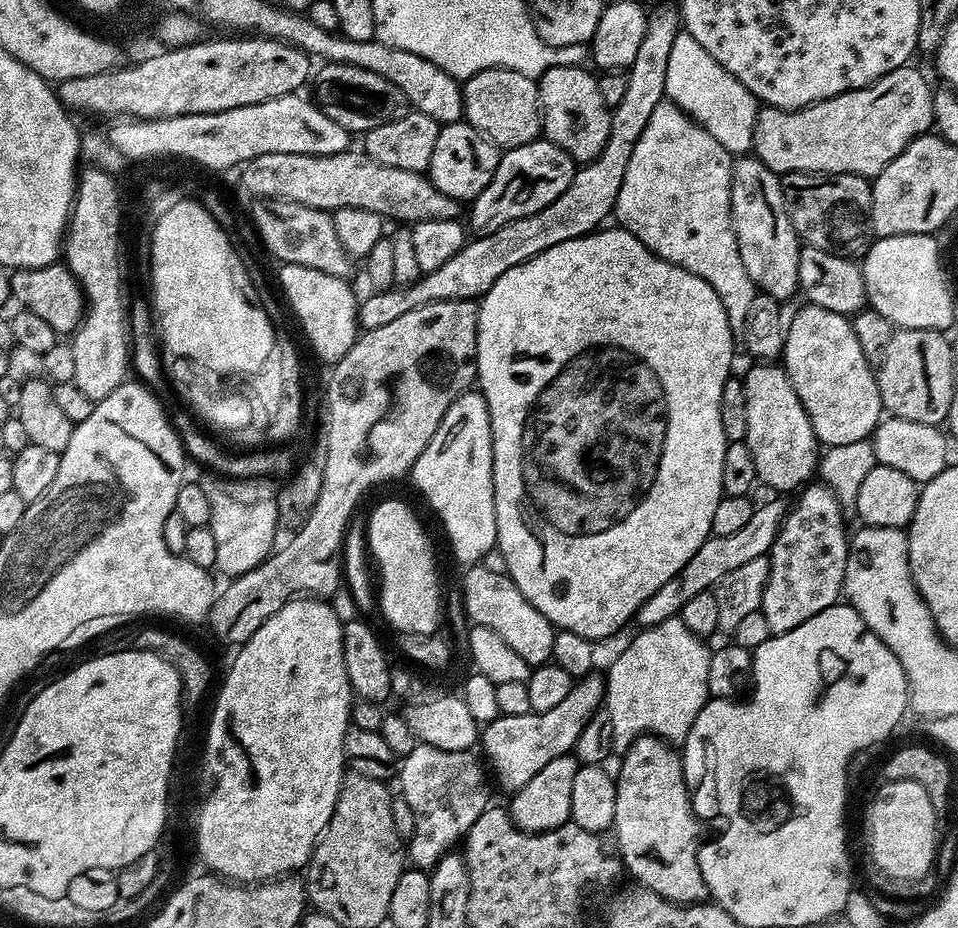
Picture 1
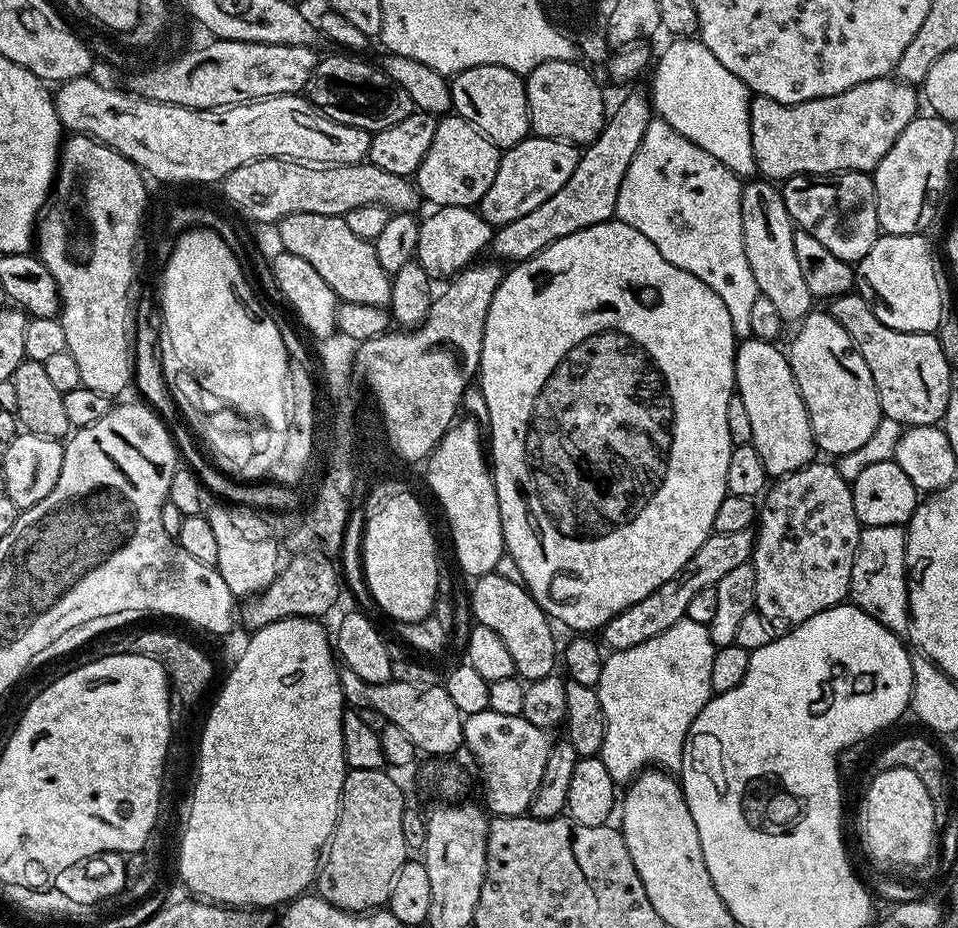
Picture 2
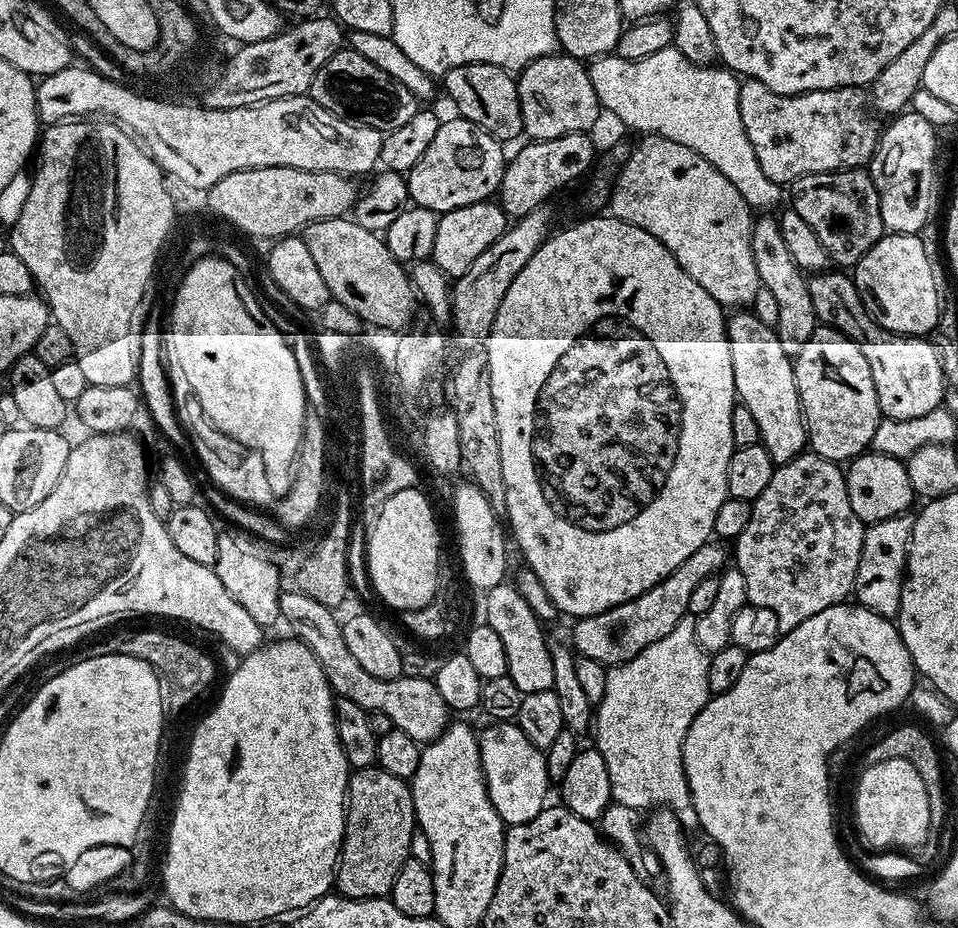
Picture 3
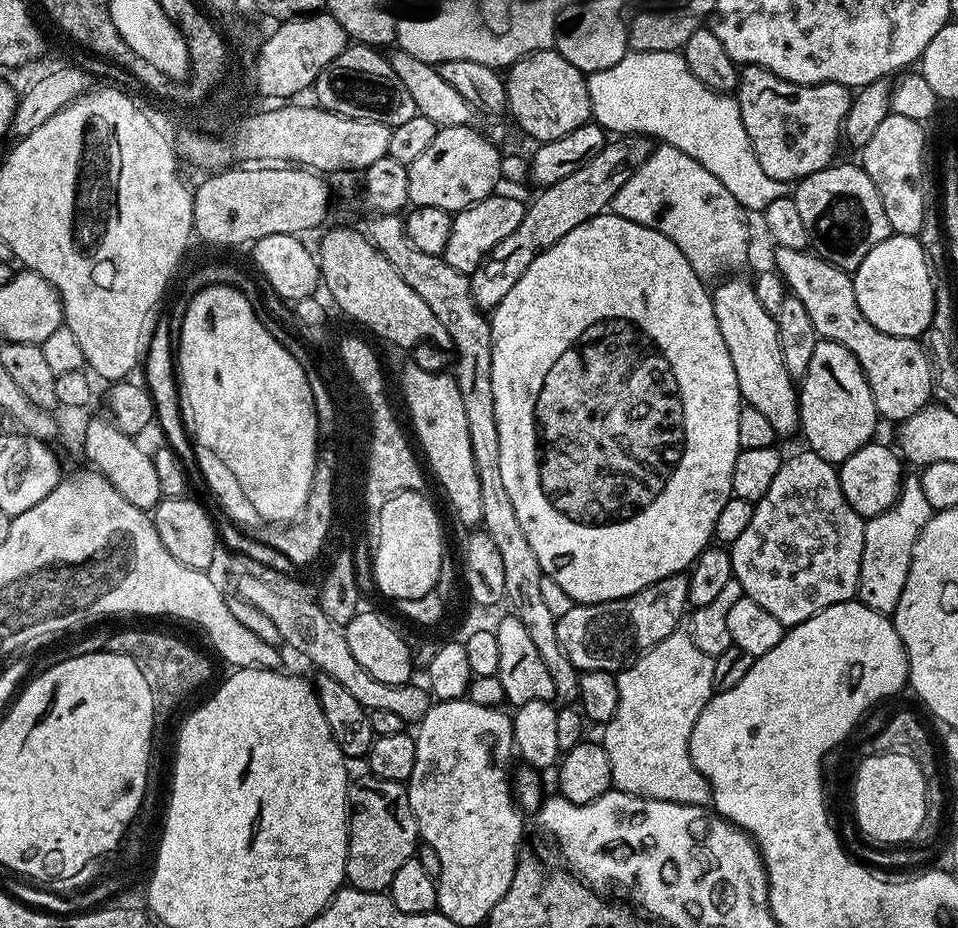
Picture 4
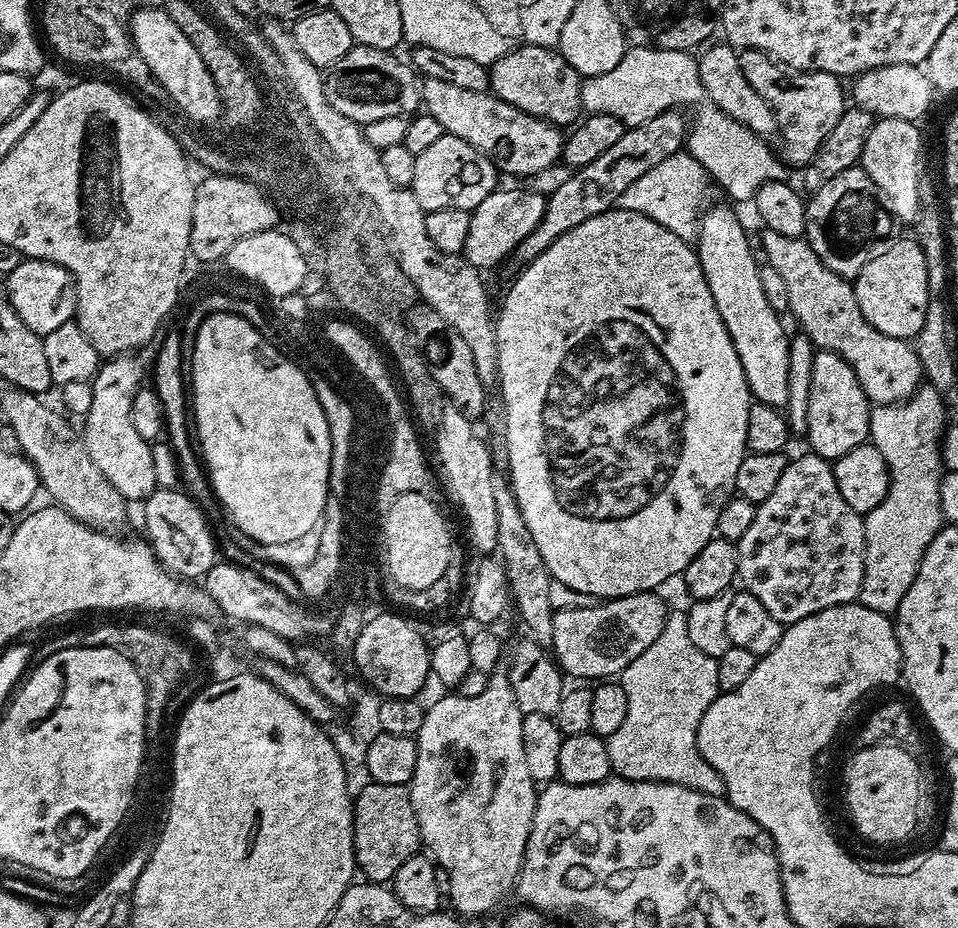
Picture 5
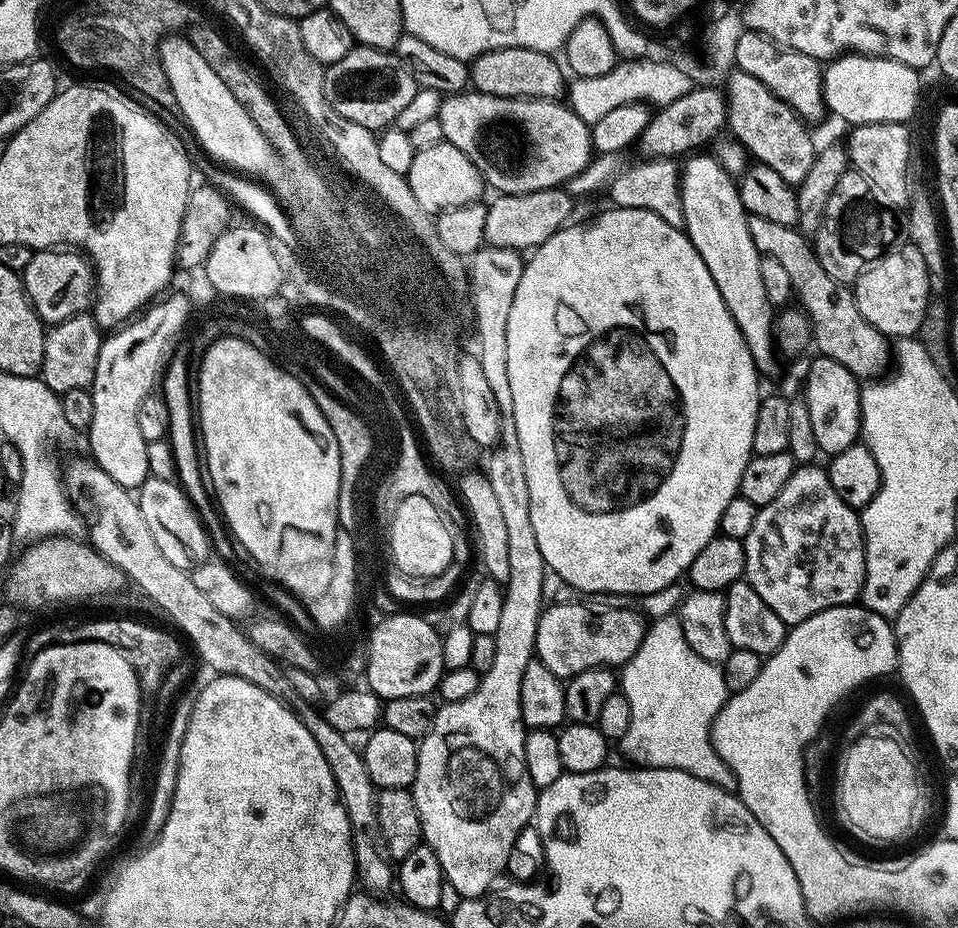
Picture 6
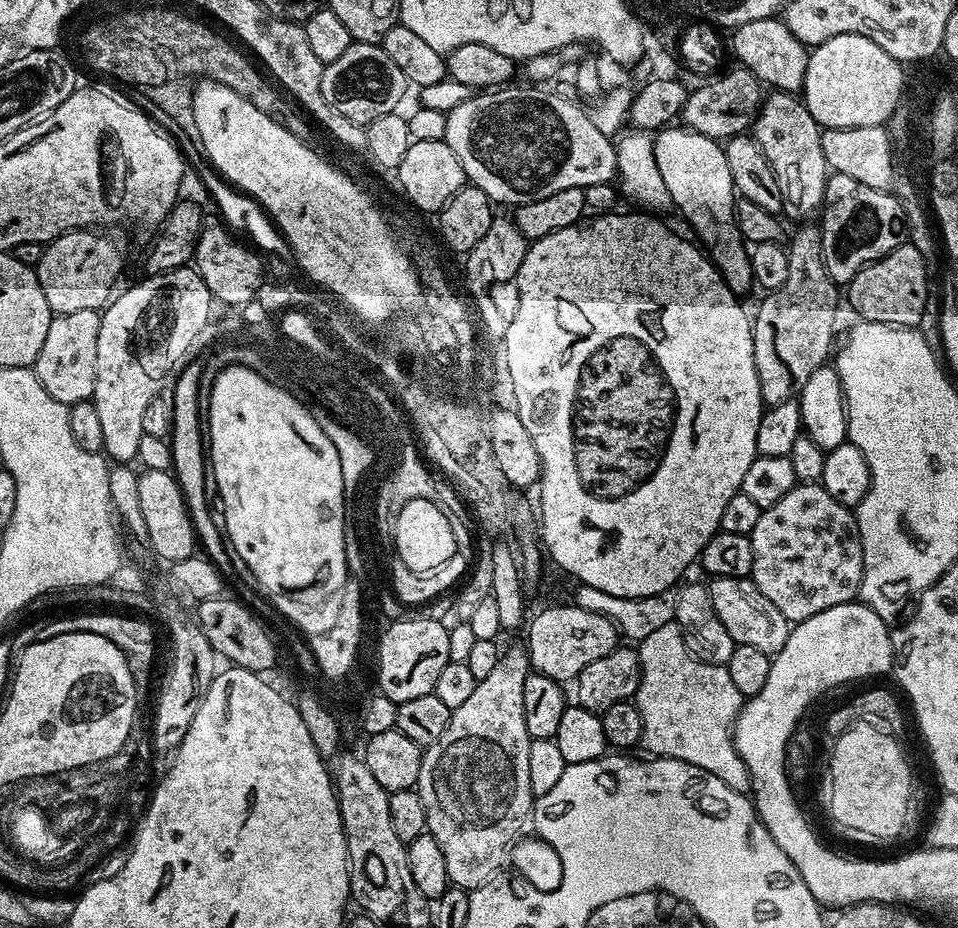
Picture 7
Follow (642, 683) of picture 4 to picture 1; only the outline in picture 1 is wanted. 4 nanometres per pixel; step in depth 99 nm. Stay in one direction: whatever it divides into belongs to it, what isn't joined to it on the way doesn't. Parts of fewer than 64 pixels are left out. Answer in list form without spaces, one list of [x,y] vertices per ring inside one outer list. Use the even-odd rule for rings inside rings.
[[[671,616],[666,622],[658,622],[658,626],[650,626],[649,628],[637,631],[637,633],[637,636],[617,654],[616,661],[609,666],[608,676],[606,675],[606,687],[604,689],[606,710],[610,714],[610,722],[614,726],[614,742],[612,747],[620,754],[623,754],[639,736],[659,736],[661,740],[666,740],[673,746],[683,745],[685,738],[690,734],[690,726],[694,726],[694,718],[698,718],[698,714],[704,709],[704,705],[710,699],[708,679],[710,678],[710,658],[712,657],[712,652],[710,648],[704,645],[707,643],[701,637],[694,635],[690,630],[686,630],[686,622],[682,622],[679,616]]]

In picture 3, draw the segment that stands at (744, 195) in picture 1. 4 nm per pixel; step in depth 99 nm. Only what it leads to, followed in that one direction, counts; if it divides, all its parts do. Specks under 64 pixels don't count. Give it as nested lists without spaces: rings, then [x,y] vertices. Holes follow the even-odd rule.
[[[764,214],[752,225],[752,249],[754,250],[754,266],[758,266],[758,278],[766,290],[771,290],[778,302],[778,322],[774,329],[778,342],[782,342],[782,350],[790,357],[797,356],[810,342],[810,338],[818,331],[818,321],[814,314],[814,302],[810,302],[810,290],[805,273],[790,258],[790,246],[786,246],[782,238],[780,221],[775,215]]]

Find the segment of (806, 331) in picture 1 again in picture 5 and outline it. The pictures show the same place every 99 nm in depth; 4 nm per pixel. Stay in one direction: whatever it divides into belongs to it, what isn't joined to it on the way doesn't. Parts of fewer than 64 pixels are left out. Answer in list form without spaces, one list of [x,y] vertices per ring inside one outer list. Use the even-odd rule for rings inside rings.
[[[817,351],[816,372],[810,374],[810,410],[806,437],[806,443],[812,447],[809,449],[829,462],[850,454],[850,450],[869,439],[869,415],[870,402],[852,367],[837,352]]]

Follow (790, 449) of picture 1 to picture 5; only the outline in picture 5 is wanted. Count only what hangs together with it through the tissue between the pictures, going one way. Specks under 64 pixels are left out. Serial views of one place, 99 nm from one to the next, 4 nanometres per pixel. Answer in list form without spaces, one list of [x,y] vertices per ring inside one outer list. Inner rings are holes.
[[[716,204],[712,209],[709,207],[701,215],[698,239],[694,244],[696,255],[700,258],[702,274],[710,286],[714,306],[734,342],[734,350],[738,350],[748,389],[759,403],[783,409],[788,397],[786,382],[790,336],[784,333],[781,313],[775,312],[770,302],[766,302],[753,241],[752,244],[748,241],[735,210],[727,208],[732,206],[724,204]]]

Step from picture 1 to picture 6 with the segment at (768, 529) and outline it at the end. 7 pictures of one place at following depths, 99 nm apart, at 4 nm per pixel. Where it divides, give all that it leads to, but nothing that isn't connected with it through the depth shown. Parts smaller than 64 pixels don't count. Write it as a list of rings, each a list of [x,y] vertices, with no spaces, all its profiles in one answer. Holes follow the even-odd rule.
[[[549,603],[540,614],[536,631],[535,659],[540,660],[550,674],[567,678],[591,668],[619,669],[642,646],[646,620],[635,607],[601,607],[597,610],[587,603]]]

